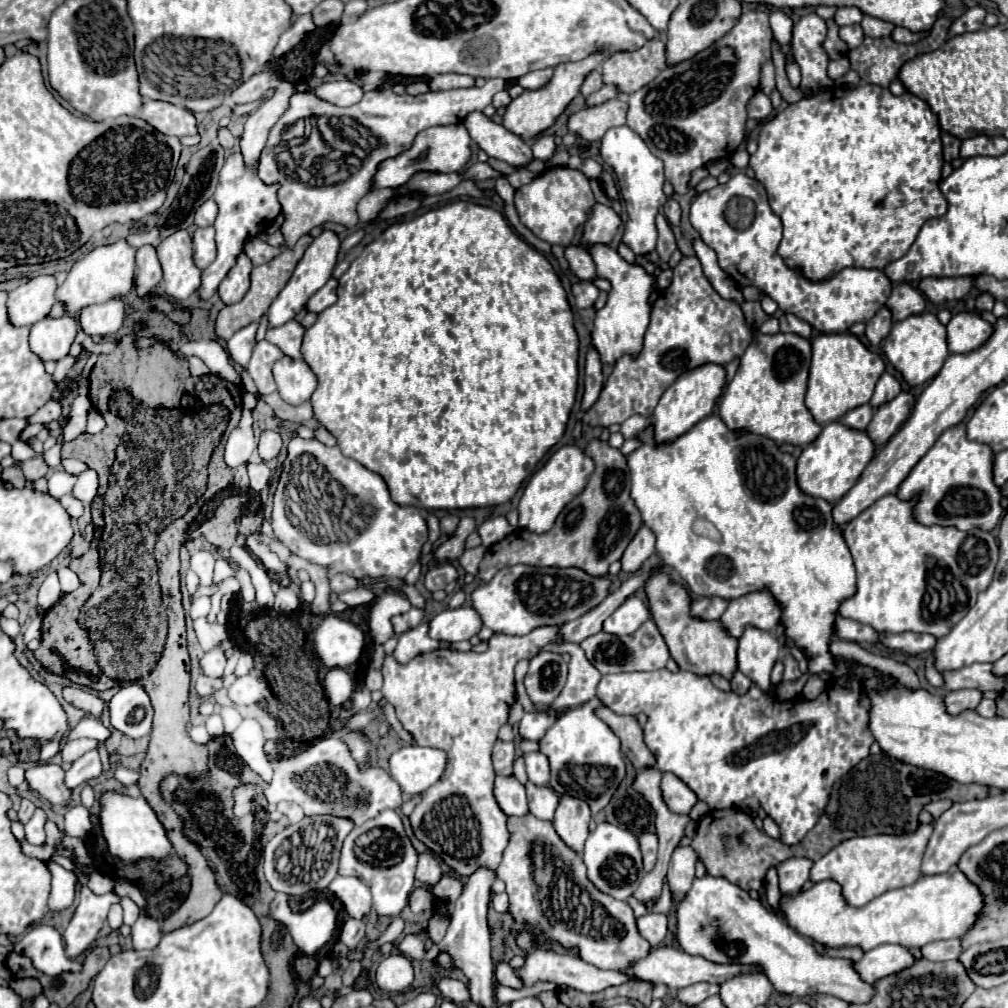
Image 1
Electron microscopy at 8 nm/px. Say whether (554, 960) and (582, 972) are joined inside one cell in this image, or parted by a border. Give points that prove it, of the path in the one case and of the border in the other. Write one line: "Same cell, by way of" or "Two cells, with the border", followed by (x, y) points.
Same cell, by way of (568, 964)

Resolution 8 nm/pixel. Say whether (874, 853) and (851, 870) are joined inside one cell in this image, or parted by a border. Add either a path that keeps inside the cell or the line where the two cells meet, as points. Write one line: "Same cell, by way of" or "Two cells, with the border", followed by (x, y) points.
Same cell, by way of (865, 868)

